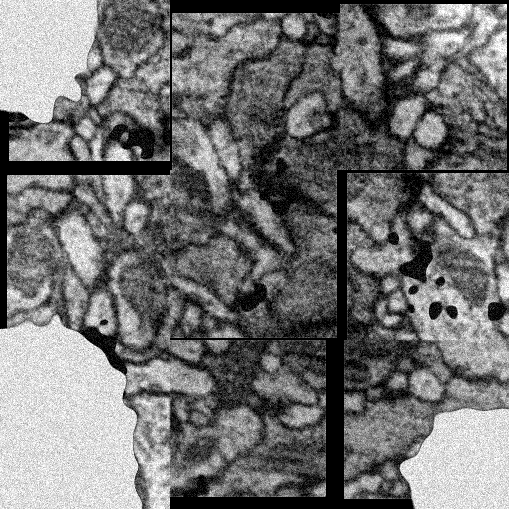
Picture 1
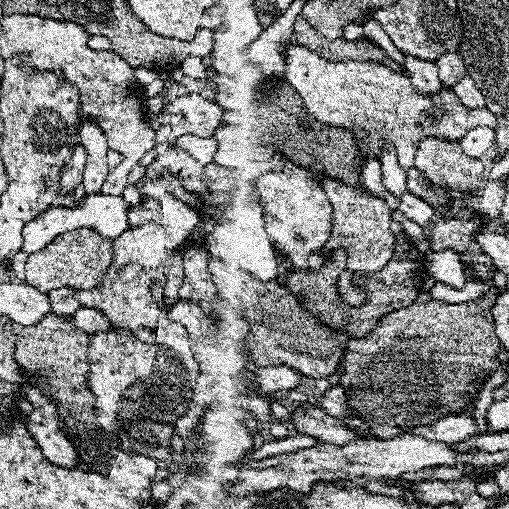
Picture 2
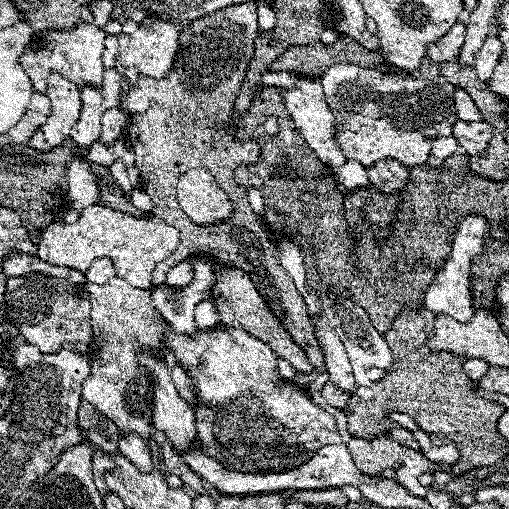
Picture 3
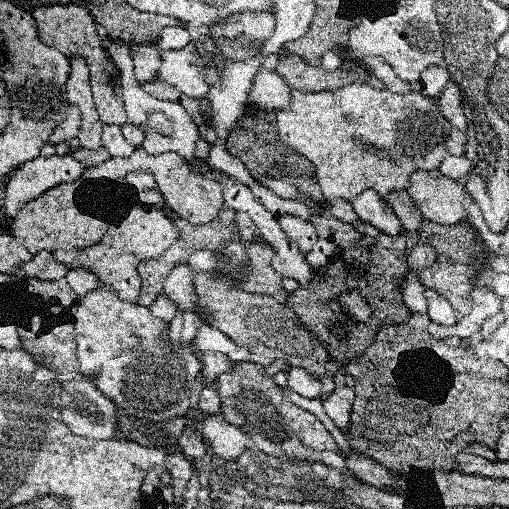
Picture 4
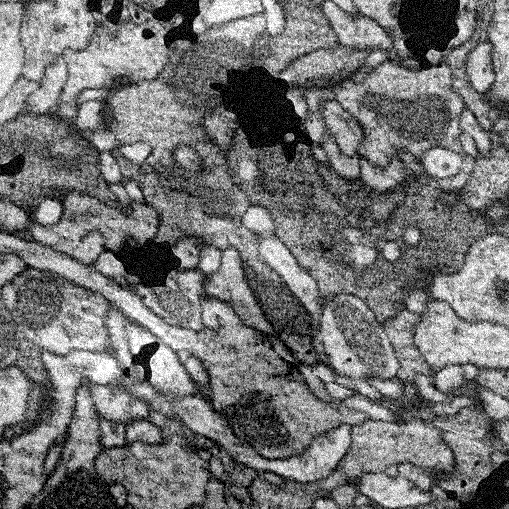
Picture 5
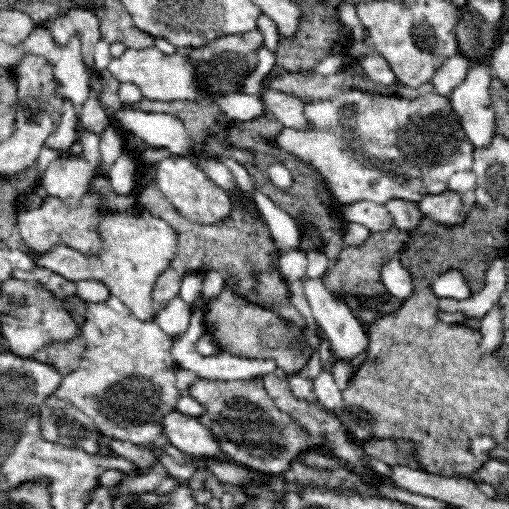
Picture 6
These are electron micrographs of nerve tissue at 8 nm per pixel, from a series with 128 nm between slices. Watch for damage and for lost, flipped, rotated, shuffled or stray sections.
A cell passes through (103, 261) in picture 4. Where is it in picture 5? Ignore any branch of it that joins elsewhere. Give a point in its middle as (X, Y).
(82, 214)

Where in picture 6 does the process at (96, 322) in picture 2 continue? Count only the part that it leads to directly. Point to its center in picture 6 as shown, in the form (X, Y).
(88, 291)

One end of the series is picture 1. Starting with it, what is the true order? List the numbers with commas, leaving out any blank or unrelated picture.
1, 5, 3, 6, 4, 2

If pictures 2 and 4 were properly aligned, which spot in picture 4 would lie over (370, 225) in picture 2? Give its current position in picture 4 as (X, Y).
(351, 246)

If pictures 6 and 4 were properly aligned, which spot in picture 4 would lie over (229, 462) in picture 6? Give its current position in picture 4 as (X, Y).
(244, 446)

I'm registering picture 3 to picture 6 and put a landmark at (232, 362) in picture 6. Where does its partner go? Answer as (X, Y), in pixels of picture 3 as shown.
(236, 348)

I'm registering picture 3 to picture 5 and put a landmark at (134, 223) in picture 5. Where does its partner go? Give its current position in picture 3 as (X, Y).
(149, 238)

